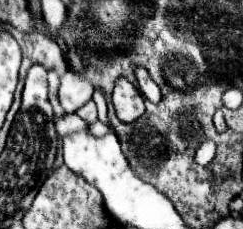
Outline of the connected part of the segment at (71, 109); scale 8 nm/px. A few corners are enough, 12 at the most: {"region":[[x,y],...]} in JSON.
{"region":[[77,71],[61,73],[59,99],[75,113],[93,95],[93,85]]}

